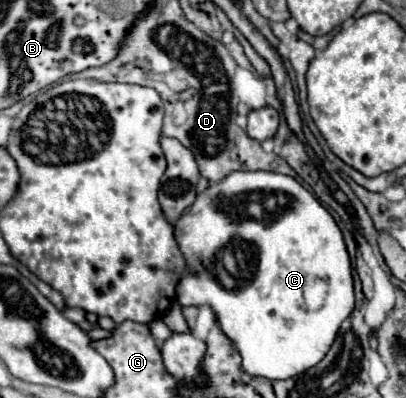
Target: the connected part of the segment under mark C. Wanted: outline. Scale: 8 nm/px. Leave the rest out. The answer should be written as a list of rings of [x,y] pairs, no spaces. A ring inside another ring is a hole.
[[[234,171],[226,175],[220,183],[208,185],[208,189],[180,215],[174,223],[174,239],[186,261],[186,273],[176,287],[176,301],[182,307],[208,305],[214,311],[222,333],[240,351],[242,369],[252,377],[288,379],[318,365],[328,353],[342,321],[354,309],[352,265],[342,233],[334,217],[294,177],[268,171]],[[252,189],[272,189],[278,207],[272,207],[262,221],[246,217],[236,225],[238,215],[234,199]],[[234,237],[240,237],[242,241],[240,265],[216,267],[216,253]]]

